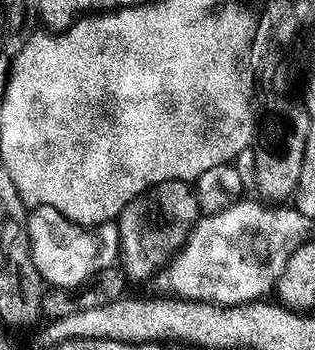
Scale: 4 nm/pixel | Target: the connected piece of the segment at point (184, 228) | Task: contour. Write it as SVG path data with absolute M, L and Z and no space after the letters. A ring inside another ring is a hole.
M181 179L161 182L147 191L147 194L140 196L125 207L117 220L119 228L119 254L121 266L127 273L128 280L143 279L154 271L162 272L167 264L175 258L176 251L182 247L187 236L191 234L195 222L201 215L199 200L195 195L194 188L190 182Z

